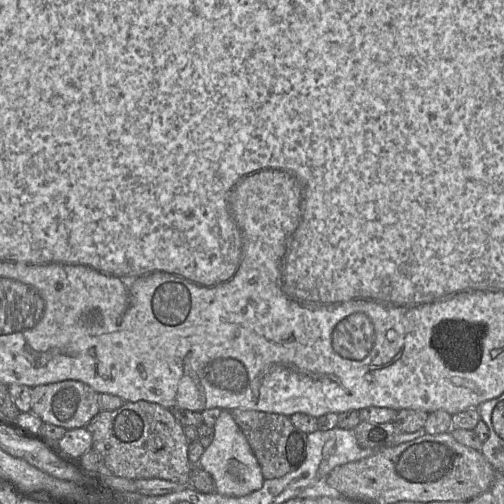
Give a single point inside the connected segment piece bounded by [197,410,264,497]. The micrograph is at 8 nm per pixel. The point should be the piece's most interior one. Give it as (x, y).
(229, 459)

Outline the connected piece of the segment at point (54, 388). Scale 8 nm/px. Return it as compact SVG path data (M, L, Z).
M64 380L60 382L43 384L32 388L31 412L44 423L60 426L66 430L87 426L101 410L98 395L89 385L77 380Z

